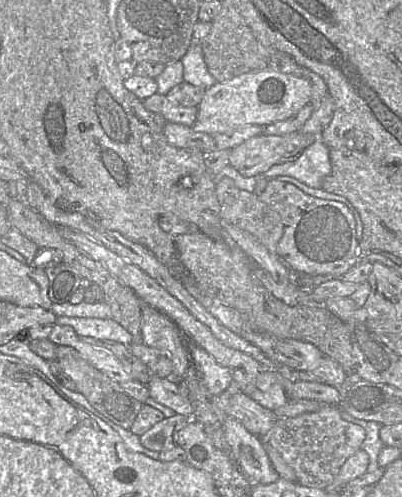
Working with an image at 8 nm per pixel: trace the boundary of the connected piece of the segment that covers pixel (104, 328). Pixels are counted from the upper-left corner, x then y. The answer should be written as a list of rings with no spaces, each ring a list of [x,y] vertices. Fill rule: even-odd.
[[[60,316],[57,317],[56,324],[71,326],[78,336],[112,340],[126,346],[133,343],[133,336],[112,319]]]

